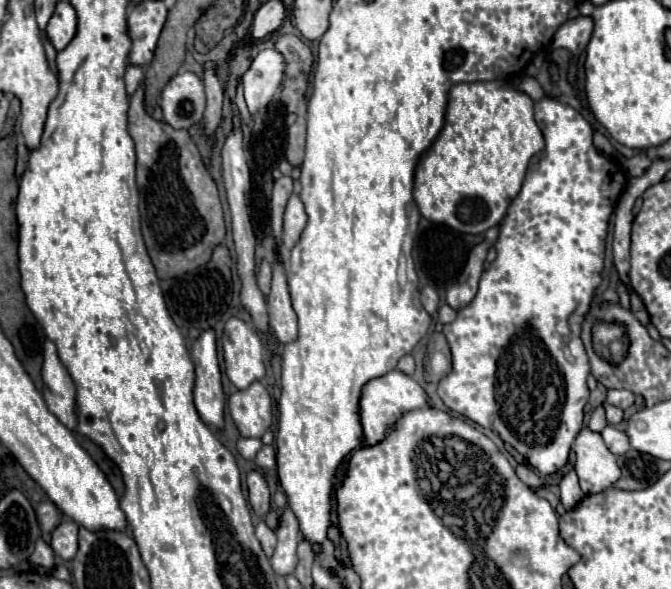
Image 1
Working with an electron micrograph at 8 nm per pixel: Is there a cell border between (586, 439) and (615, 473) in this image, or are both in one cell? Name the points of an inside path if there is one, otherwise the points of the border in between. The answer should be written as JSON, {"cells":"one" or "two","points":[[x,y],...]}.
{"cells":"one","points":[[598,458]]}

